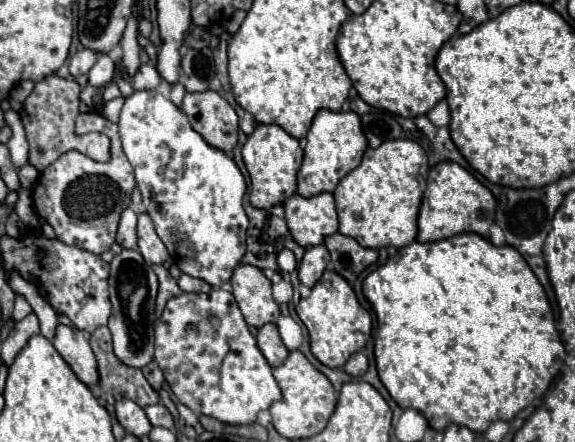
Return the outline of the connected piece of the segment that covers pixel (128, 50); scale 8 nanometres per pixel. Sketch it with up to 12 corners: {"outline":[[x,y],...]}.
{"outline":[[131,16],[127,22],[121,48],[123,66],[133,78],[139,70],[137,24]]}

